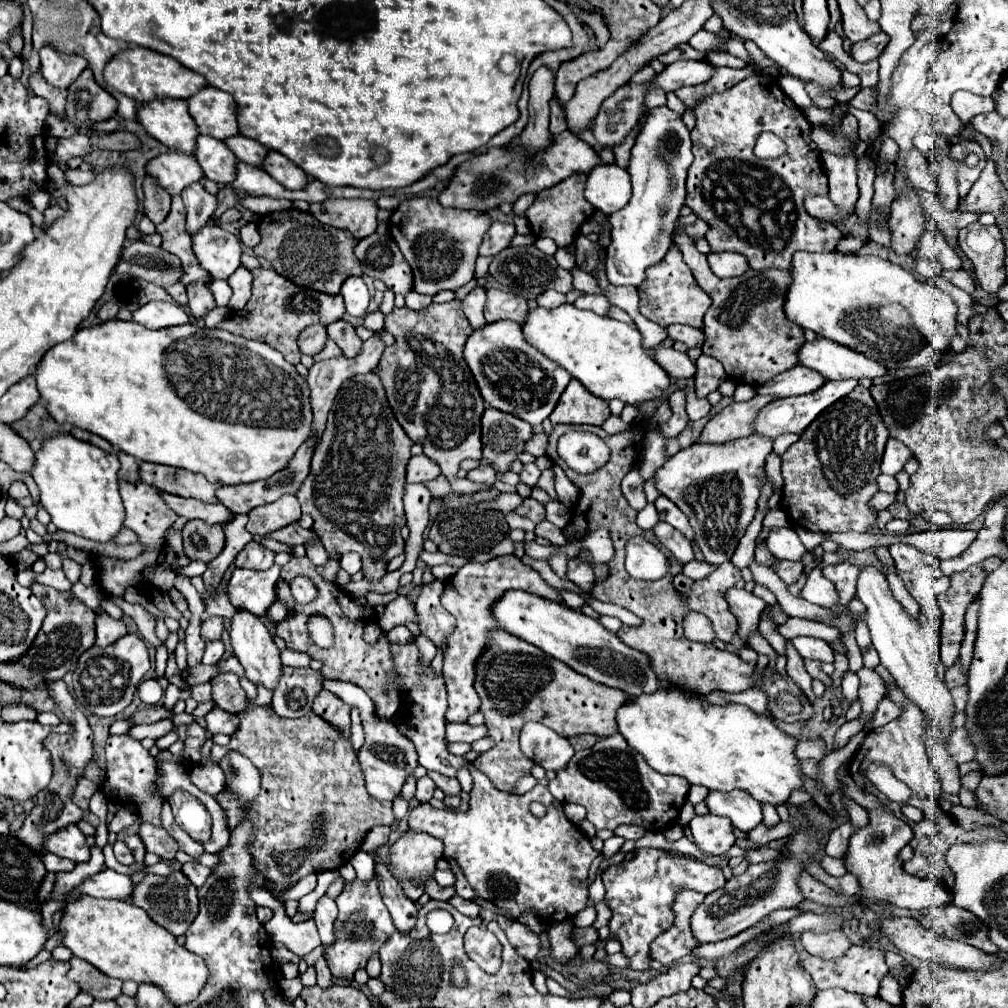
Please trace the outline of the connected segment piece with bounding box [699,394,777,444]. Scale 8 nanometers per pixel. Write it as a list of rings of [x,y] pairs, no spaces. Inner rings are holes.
[[[753,396],[747,402],[731,402],[717,416],[713,416],[703,428],[701,444],[725,444],[737,438],[747,438],[753,434],[753,424],[763,406],[767,406],[775,396]]]

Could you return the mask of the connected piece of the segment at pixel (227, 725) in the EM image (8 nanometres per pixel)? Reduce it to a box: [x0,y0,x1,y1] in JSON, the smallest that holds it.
[207,708,239,736]

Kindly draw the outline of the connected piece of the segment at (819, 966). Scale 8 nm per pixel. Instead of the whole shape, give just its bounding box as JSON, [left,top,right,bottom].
[803,944,887,994]

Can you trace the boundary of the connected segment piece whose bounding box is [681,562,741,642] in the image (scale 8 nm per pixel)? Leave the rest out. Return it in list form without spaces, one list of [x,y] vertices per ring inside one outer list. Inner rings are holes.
[[[727,562],[721,564],[707,578],[693,582],[687,594],[681,594],[689,610],[701,612],[713,622],[715,638],[723,642],[731,642],[733,634],[737,632],[737,622],[727,608],[725,592],[739,580],[741,580],[741,570],[737,570],[731,562]]]

